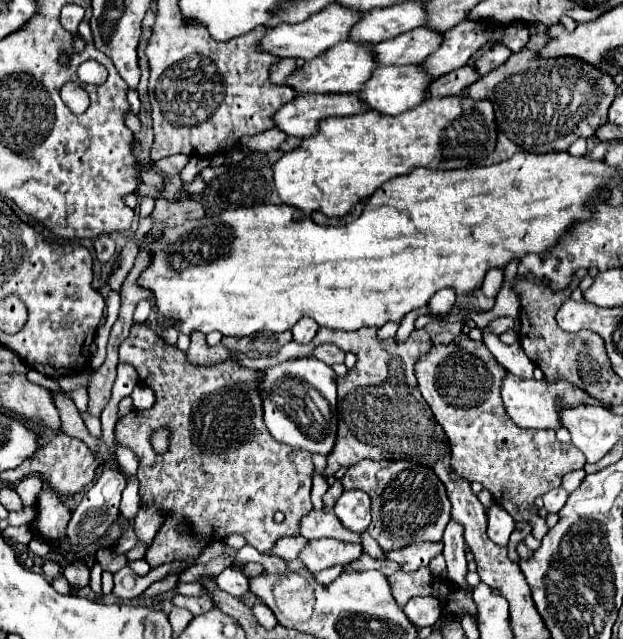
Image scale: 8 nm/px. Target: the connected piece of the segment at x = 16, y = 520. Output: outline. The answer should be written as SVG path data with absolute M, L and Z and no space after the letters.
M34 506L24 508L21 512L9 512L8 523L10 526L20 526L30 522L35 518L36 512Z

